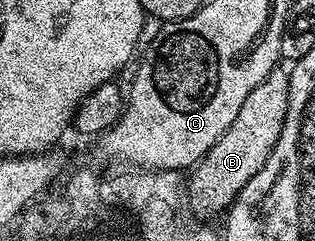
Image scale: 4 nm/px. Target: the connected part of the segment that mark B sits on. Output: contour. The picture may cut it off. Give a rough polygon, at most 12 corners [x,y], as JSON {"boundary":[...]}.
{"boundary":[[290,73],[249,92],[191,174],[199,214],[219,214],[281,136]]}

